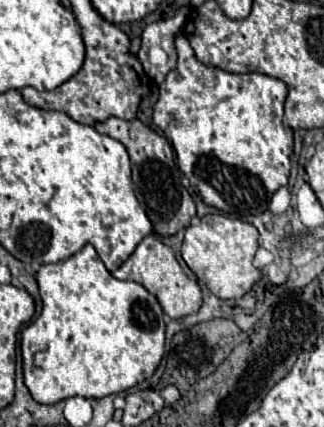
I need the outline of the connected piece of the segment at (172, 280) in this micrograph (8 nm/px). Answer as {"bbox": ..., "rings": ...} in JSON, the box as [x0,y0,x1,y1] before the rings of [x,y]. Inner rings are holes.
{"bbox":[113,235,201,319],"rings":[[[147,235],[137,245],[137,249],[133,251],[133,255],[113,273],[113,277],[123,279],[123,281],[141,283],[149,293],[153,293],[159,299],[163,311],[171,319],[181,319],[181,317],[193,315],[201,307],[201,289],[199,289],[199,285],[185,275],[183,267],[175,259],[173,249],[167,247],[167,245],[163,245],[155,235]]]}

